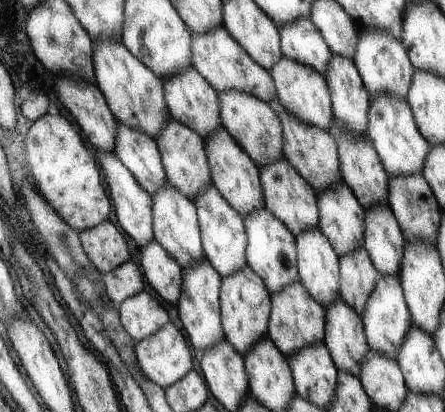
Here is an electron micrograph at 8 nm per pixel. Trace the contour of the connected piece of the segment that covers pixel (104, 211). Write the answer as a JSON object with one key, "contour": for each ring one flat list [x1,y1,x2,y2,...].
{"contour":[[40,116,26,132,24,143,33,183,69,226,82,231,108,219,111,202,105,186,101,184,101,172,95,162,95,148,87,148,77,128,65,116]]}

